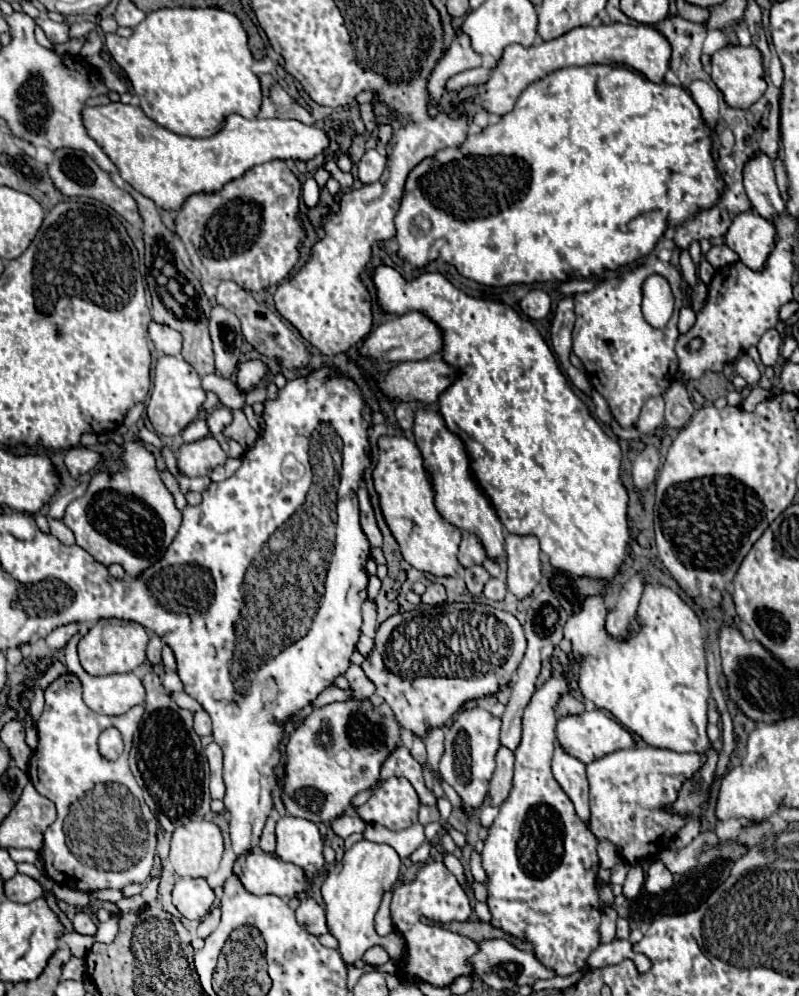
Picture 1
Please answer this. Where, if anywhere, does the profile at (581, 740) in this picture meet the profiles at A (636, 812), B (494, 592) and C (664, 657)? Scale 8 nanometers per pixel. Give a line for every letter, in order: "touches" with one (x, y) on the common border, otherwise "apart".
A: touches (610, 752)
B: apart
C: touches (615, 718)

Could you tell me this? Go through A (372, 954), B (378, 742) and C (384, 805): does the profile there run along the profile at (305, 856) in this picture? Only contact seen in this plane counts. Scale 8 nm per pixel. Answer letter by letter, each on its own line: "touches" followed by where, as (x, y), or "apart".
A: apart
B: touches (302, 818)
C: apart

